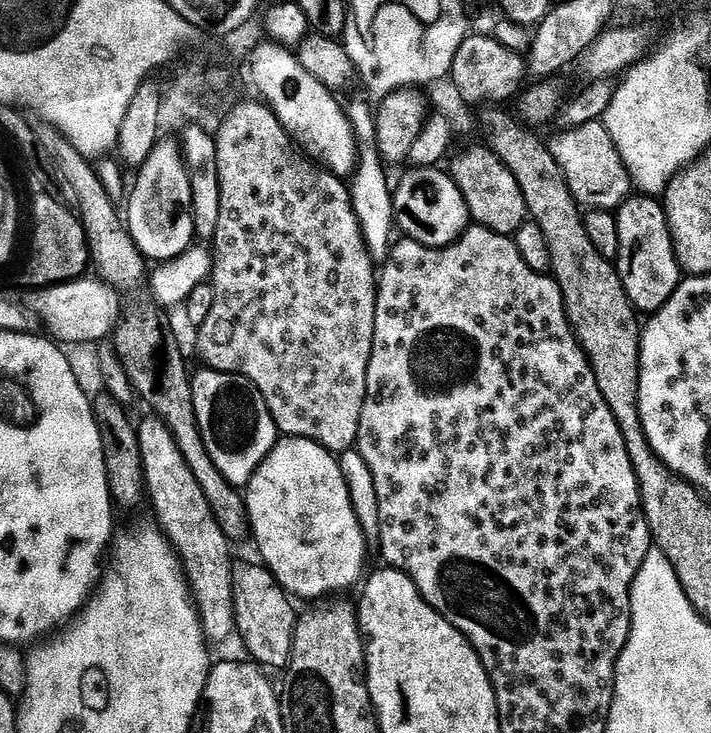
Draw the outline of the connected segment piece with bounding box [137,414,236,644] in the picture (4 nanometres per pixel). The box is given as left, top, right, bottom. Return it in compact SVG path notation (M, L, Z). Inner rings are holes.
M148 414L141 422L139 421L137 432L139 434L139 448L142 450L145 491L150 503L154 508L156 518L160 525L159 529L172 547L177 559L184 569L185 580L188 581L190 597L199 614L200 624L203 626L205 639L214 642L224 642L231 635L235 635L236 615L234 614L233 596L233 567L234 560L230 558L231 541L222 533L217 520L210 510L210 504L199 485L197 478L187 466L182 452L178 450L173 435L169 428L158 417Z

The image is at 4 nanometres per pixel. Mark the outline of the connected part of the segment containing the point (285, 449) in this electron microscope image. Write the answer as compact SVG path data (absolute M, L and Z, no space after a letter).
M277 439L276 445L256 467L251 482L246 486L246 505L250 536L260 547L259 559L265 568L271 570L285 592L293 597L301 596L304 600L316 600L319 596L344 592L361 583L370 540L365 536L358 514L350 502L350 490L342 478L339 459L321 444L314 440Z

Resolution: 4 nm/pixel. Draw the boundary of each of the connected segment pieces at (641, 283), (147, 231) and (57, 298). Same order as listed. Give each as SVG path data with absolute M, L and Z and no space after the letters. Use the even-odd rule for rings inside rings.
M633 194L625 204L615 209L615 214L618 222L618 254L614 261L616 272L637 313L655 314L672 297L682 279L676 244L672 240L664 205L657 197Z
M167 138L157 140L150 158L146 158L146 162L139 165L137 172L140 173L136 176L136 185L133 188L131 185L126 196L128 233L134 238L140 253L149 261L163 262L181 256L187 248L193 247L196 227L192 217L192 191L190 190L188 168L184 164L184 157L179 145L173 139L172 141L167 140Z
M81 278L68 284L56 284L35 293L34 310L41 321L52 330L57 341L64 344L91 344L104 342L115 333L121 319L120 296L113 285L99 278Z

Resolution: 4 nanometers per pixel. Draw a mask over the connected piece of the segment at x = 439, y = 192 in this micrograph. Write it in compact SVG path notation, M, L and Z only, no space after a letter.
M419 166L409 167L409 172L400 180L400 185L395 185L392 194L392 214L394 224L400 228L405 237L410 240L417 240L422 246L427 248L444 248L448 244L453 244L459 240L470 227L470 217L468 207L462 198L462 190L452 181L451 175L447 171L439 172L439 167L421 168Z

